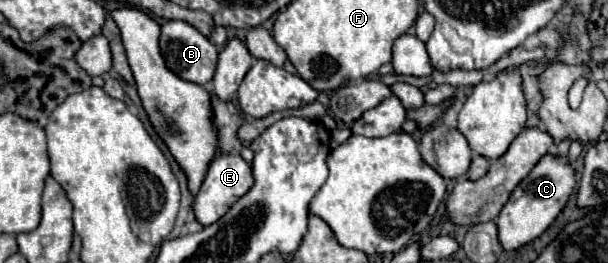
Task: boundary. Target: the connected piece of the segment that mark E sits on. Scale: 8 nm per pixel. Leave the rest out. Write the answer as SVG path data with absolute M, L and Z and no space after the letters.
M220 155L220 157L216 157L206 171L206 177L204 177L200 191L194 197L192 211L194 211L196 221L202 223L202 225L216 223L252 187L252 183L254 183L254 177L252 177L250 163L246 163L240 155Z

